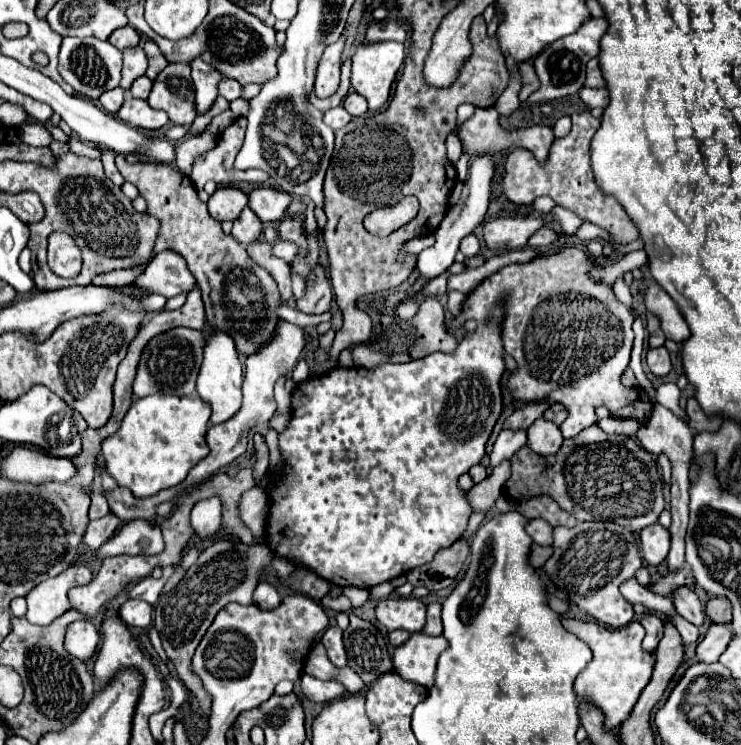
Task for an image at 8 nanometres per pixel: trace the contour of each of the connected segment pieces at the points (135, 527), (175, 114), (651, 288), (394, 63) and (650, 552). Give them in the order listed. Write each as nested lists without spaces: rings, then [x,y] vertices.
[[[133,521],[125,523],[115,537],[103,543],[95,553],[99,559],[113,557],[119,553],[129,555],[159,555],[165,543],[161,537],[159,525],[149,525],[147,521]]]
[[[177,63],[167,65],[157,79],[149,95],[149,105],[153,109],[167,111],[171,123],[191,125],[195,119],[195,87],[191,81],[191,67]]]
[[[649,283],[643,289],[643,301],[647,311],[657,315],[657,319],[661,321],[661,329],[667,339],[673,339],[679,343],[689,337],[689,327],[683,315],[679,313],[675,301],[657,283]]]
[[[383,41],[373,45],[359,45],[353,55],[353,71],[351,71],[351,87],[355,93],[363,95],[369,103],[369,111],[379,111],[391,93],[391,85],[397,77],[397,71],[405,59],[405,47],[397,41]]]
[[[659,523],[645,527],[641,531],[641,551],[643,559],[649,565],[659,565],[661,561],[665,561],[669,551],[669,531]]]

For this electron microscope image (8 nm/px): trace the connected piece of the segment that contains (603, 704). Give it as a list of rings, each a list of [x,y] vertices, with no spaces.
[[[563,619],[563,627],[577,635],[581,641],[585,641],[593,651],[591,665],[581,671],[575,679],[575,693],[579,703],[595,705],[599,711],[603,711],[603,727],[615,729],[619,727],[631,713],[639,693],[651,679],[651,671],[655,665],[655,659],[651,653],[643,651],[641,641],[645,637],[645,629],[639,621],[631,621],[629,625],[621,629],[609,629],[599,623],[585,623],[577,619]]]

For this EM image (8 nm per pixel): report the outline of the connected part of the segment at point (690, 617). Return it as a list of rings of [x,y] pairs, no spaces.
[[[677,587],[671,593],[675,609],[693,625],[703,625],[705,621],[705,613],[703,613],[703,603],[699,601],[699,597],[689,589],[689,587]]]

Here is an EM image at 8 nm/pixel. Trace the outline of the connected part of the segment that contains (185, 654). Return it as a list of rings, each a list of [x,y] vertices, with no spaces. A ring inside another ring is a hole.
[[[231,537],[217,539],[199,555],[197,563],[185,573],[185,577],[181,579],[183,583],[179,583],[171,593],[161,595],[155,605],[153,627],[161,635],[163,649],[167,653],[169,661],[175,665],[181,681],[199,699],[199,705],[205,713],[209,713],[209,695],[203,691],[197,675],[189,669],[191,657],[221,607],[225,607],[231,601],[237,601],[241,605],[251,603],[253,591],[259,583],[259,575],[271,563],[273,557],[275,555],[267,545],[259,545],[259,543],[247,545],[247,543],[235,541]]]

